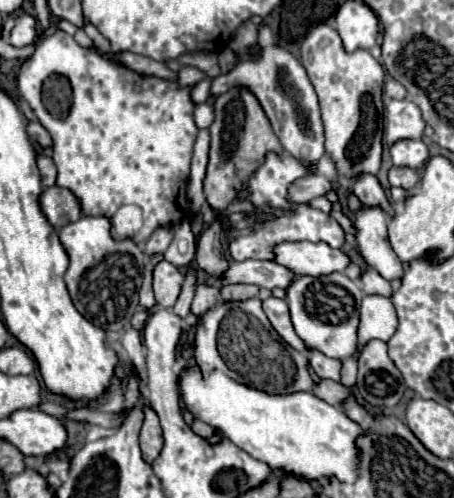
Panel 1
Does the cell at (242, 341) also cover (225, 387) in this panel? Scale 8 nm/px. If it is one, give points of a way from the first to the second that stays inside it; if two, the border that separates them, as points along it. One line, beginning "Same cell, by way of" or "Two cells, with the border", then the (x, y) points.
Two cells, with the border (197, 363), (205, 373), (218, 369), (246, 386), (251, 386), (270, 394), (291, 394), (292, 392), (309, 391)

